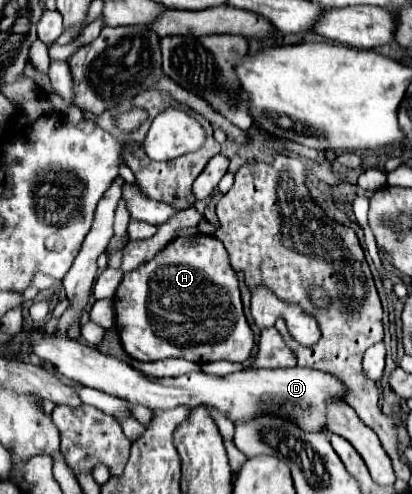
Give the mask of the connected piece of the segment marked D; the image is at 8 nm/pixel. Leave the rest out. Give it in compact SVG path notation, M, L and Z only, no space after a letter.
M34 330L30 336L30 348L32 352L50 362L58 372L74 382L80 382L84 386L102 390L106 394L126 398L132 404L148 406L150 410L168 410L178 404L210 404L218 410L222 410L232 422L236 420L250 420L256 414L274 414L294 420L300 428L316 432L324 430L324 400L326 398L342 398L344 388L338 378L310 368L248 368L242 372L228 374L224 378L210 376L204 372L192 372L178 378L152 378L142 374L140 370L134 370L130 364L120 362L114 356L106 356L98 352L96 348L90 348L88 344L82 344L80 340L72 340L68 336L56 336Z

